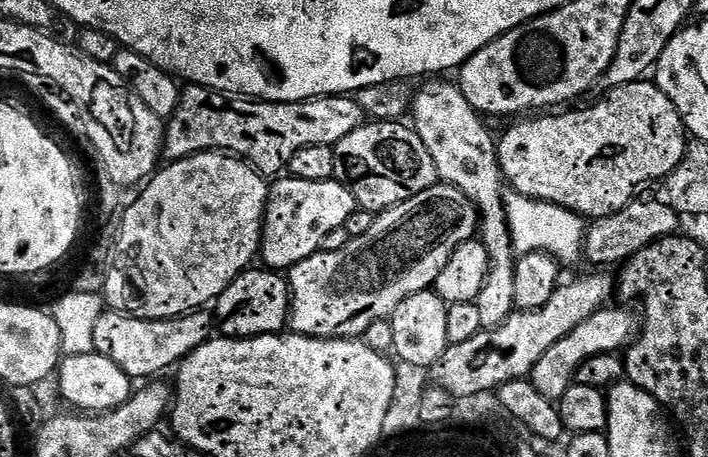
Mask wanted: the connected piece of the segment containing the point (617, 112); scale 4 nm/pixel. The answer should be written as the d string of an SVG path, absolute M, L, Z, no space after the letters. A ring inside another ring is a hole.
M644 83L623 84L621 88L613 88L605 100L598 101L585 112L564 110L561 116L544 114L541 120L528 118L513 123L516 125L498 140L503 179L532 200L541 200L549 206L565 212L576 212L592 220L600 220L625 208L630 201L637 199L639 192L636 191L639 188L646 187L651 180L663 181L665 176L670 175L682 162L686 151L686 129L678 110L655 83Z

